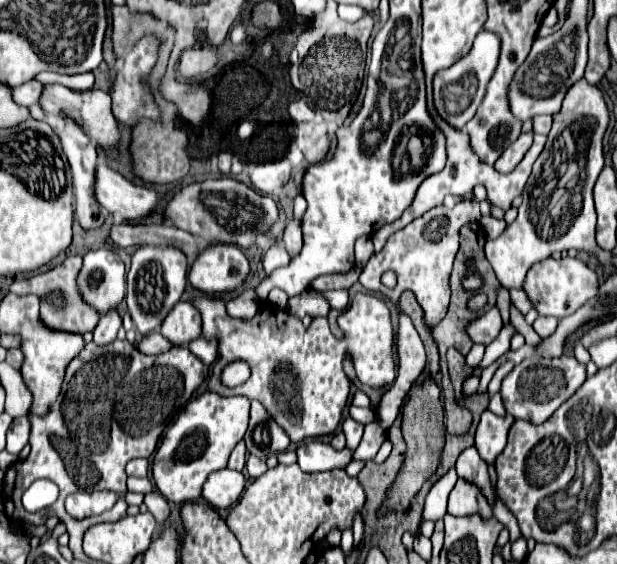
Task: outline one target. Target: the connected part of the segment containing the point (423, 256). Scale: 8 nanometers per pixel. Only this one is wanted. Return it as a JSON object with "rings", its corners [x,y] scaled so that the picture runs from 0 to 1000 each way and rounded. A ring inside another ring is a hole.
{"rings":[[[746,353],[736,367],[710,363],[681,381],[674,392],[658,399],[655,406],[642,410],[622,434],[616,449],[606,449],[600,463],[593,466],[583,502],[590,512],[606,516],[616,512],[619,523],[626,523],[639,541],[645,541],[645,530],[655,512],[668,512],[681,544],[687,548],[687,573],[690,580],[710,576],[713,566],[720,566],[720,555],[726,551],[726,534],[729,534],[729,480],[733,480],[733,463],[742,445],[742,410],[752,395],[765,395],[778,388],[778,371],[771,353]],[[622,480],[642,480],[645,488],[645,505],[639,512],[629,512],[616,502],[616,491]]]}

